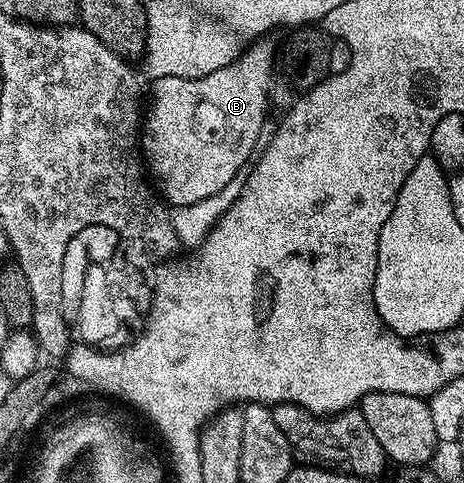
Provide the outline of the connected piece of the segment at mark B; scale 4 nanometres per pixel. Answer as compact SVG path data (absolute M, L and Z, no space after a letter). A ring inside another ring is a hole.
M268 40L254 42L257 42L254 46L246 45L236 60L227 64L227 68L215 68L215 72L207 72L207 76L163 76L152 79L153 91L150 94L148 91L147 94L139 150L143 155L148 177L170 207L196 204L199 200L207 200L207 196L215 196L223 188L234 185L236 178L233 177L241 169L244 171L247 163L254 157L258 149L257 141L261 138L261 129L265 126L265 113L269 110L269 85L273 82L275 50L274 43Z

